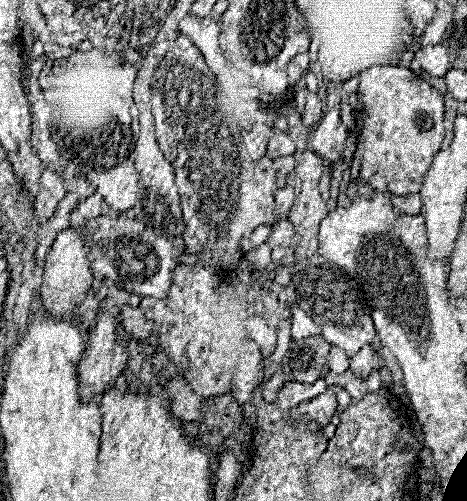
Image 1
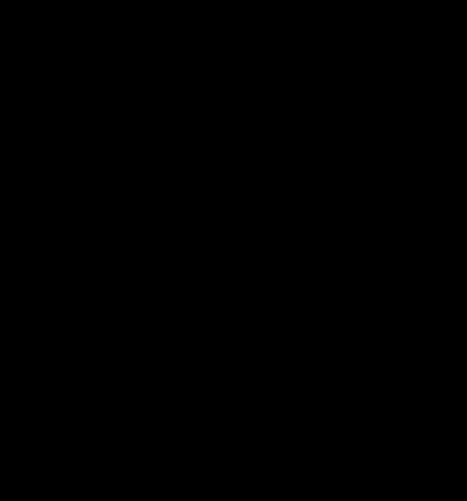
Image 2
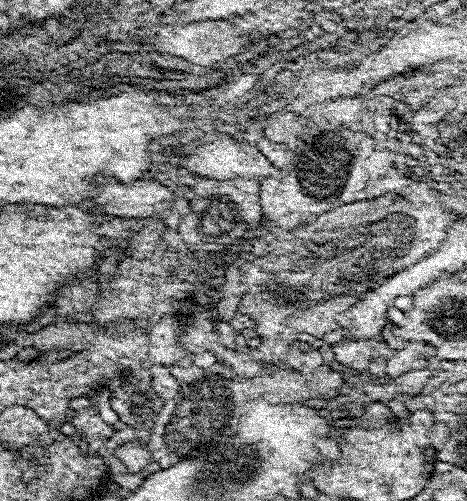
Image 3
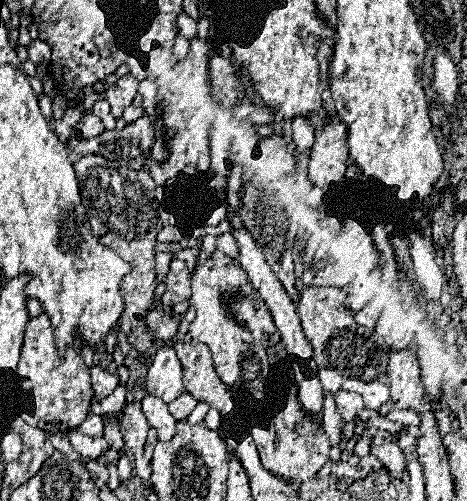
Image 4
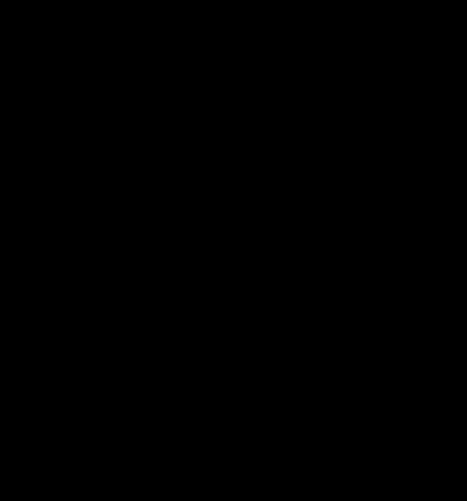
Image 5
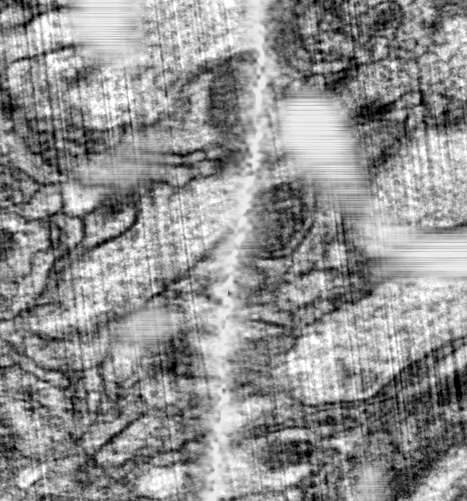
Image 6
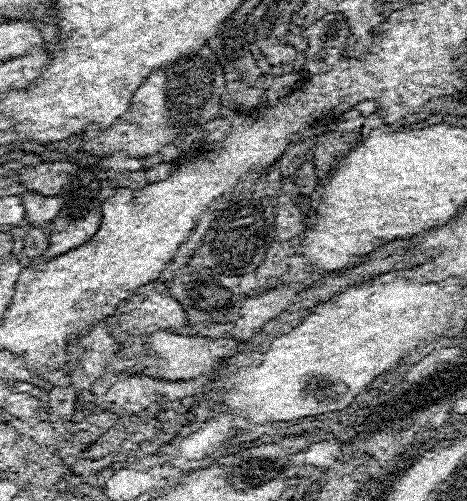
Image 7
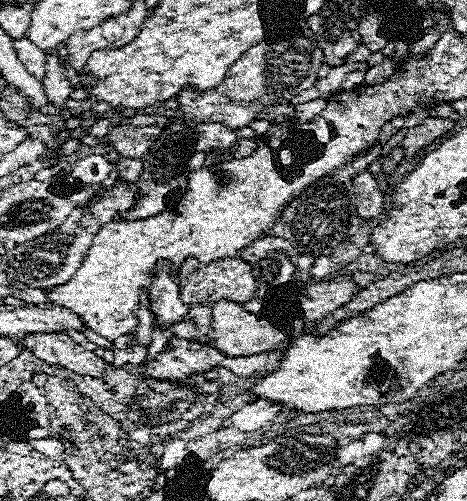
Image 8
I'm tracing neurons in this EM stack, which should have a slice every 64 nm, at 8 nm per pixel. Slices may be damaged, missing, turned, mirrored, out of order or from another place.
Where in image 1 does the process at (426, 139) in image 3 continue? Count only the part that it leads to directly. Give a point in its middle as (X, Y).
(64, 31)

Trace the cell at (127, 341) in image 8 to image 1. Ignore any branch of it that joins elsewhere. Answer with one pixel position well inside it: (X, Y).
(43, 0)

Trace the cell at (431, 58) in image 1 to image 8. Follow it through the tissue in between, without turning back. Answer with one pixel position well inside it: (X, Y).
(15, 19)

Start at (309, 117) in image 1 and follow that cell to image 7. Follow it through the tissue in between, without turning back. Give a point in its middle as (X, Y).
(8, 212)

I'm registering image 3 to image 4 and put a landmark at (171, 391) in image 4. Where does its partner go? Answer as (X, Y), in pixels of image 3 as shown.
(380, 348)

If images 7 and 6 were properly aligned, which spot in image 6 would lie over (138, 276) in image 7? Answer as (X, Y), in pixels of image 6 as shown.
(172, 272)

